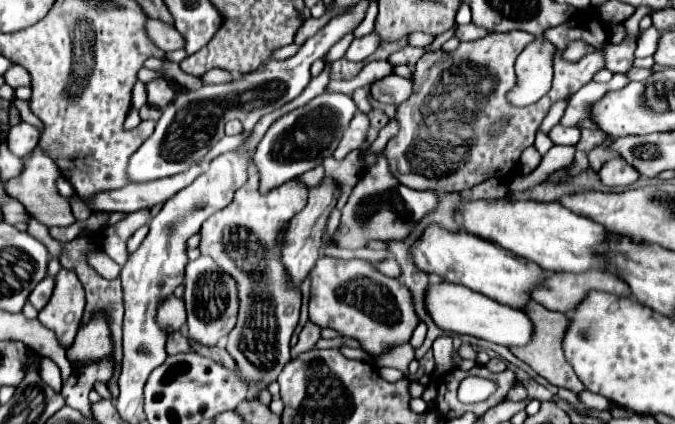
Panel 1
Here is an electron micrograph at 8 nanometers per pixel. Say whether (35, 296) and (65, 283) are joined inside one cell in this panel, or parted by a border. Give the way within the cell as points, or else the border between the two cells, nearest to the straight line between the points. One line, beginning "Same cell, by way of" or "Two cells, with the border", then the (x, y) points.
Two cells, with the border (37, 312), (40, 312), (42, 309), (44, 309), (44, 307), (48, 304), (50, 297), (52, 296), (55, 285), (54, 277)

